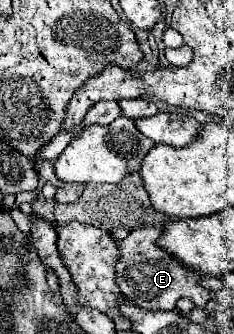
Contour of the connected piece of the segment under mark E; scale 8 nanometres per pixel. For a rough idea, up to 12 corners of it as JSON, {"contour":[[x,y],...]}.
{"contour":[[162,229],[120,241],[116,283],[134,305],[198,305],[200,275],[158,249]]}

